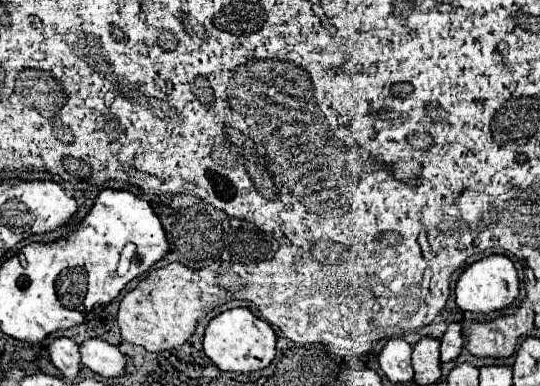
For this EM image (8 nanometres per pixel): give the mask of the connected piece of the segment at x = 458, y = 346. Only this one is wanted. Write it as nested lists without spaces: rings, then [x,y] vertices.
[[[452,322],[448,326],[448,330],[444,332],[442,340],[440,340],[440,354],[442,354],[442,362],[450,362],[454,360],[460,350],[462,350],[462,326],[458,322]]]

